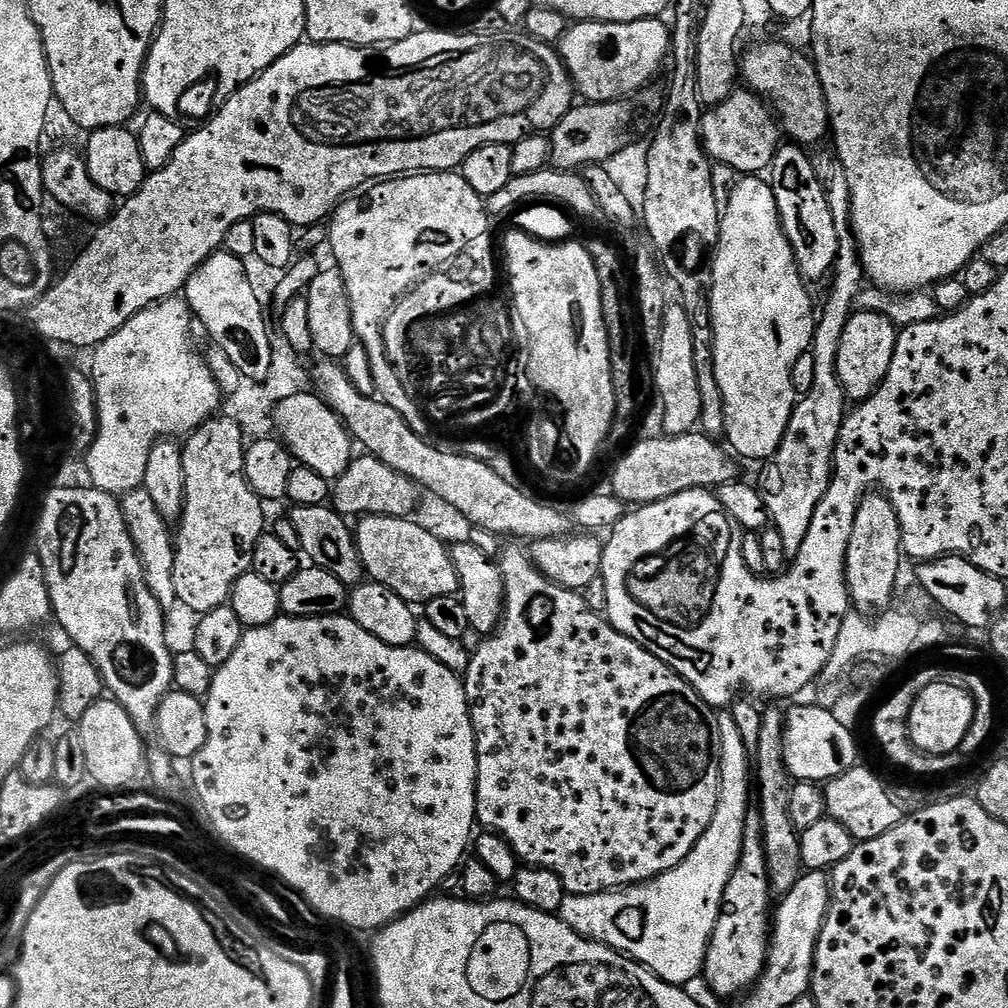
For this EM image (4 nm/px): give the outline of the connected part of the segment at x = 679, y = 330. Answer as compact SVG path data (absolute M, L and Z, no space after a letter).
M672 302L667 305L662 326L661 345L654 352L656 358L656 392L664 410L664 431L670 436L681 436L699 425L702 414L702 394L698 386L698 370L694 364L692 323L684 305Z

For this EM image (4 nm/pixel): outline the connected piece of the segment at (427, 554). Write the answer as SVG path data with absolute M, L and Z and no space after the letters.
M366 516L357 523L360 525L355 525L356 549L364 563L367 579L394 590L394 594L398 594L406 603L413 606L428 604L430 598L457 595L460 591L460 579L454 570L449 545L444 545L430 529L423 528L414 521L415 519L402 516Z

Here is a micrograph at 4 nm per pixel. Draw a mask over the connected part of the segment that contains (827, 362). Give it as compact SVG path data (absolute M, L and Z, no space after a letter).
M836 162L833 163L833 168L823 169L822 176L826 181L830 214L834 214L840 245L838 246L836 266L830 276L832 289L828 292L828 301L824 304L824 313L822 311L819 313L816 333L810 349L814 358L814 386L810 386L810 390L797 399L796 408L790 418L790 426L786 426L786 434L782 438L778 450L772 459L767 461L768 473L764 476L764 484L762 483L764 509L768 512L771 527L776 528L778 534L782 534L782 543L786 546L789 557L792 558L795 558L798 552L802 550L802 542L806 542L806 534L810 534L810 522L814 518L814 510L818 510L818 502L822 502L828 489L828 483L832 481L832 459L836 456L836 443L840 437L846 415L846 407L844 408L846 397L838 372L838 348L842 342L842 330L846 330L846 322L851 318L854 311L852 303L855 302L856 295L863 290L864 284L866 285L864 264L860 261L860 250L856 246L856 237L853 236L850 227L852 194L850 182L846 178L846 170Z

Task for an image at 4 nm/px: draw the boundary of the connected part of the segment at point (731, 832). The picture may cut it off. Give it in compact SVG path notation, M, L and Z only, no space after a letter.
M724 710L716 717L718 738L720 739L720 789L718 806L710 826L698 838L694 850L674 870L663 872L644 884L633 884L627 888L585 896L565 895L559 910L559 917L566 926L570 926L580 936L588 940L597 940L600 944L610 946L616 952L637 960L655 976L660 976L668 984L688 986L695 976L699 977L704 970L704 960L708 957L708 944L716 929L720 917L720 907L726 894L726 886L736 873L744 853L744 831L748 821L748 810L754 804L754 756L746 750L746 742L732 717L731 711Z

